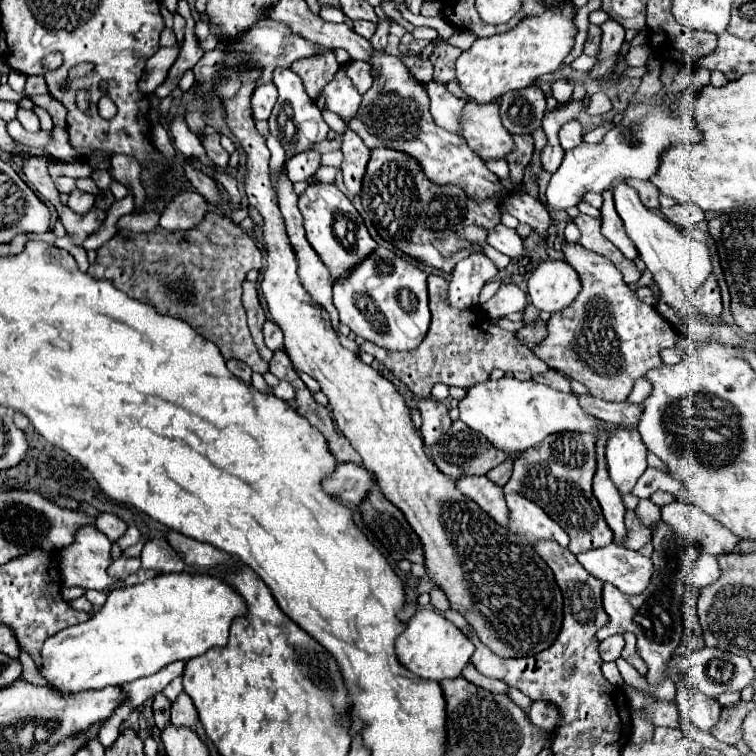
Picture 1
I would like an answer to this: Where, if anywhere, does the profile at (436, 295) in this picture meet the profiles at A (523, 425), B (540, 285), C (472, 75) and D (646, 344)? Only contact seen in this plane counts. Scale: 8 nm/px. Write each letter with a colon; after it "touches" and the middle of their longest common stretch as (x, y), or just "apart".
A: touches (477, 384)
B: apart
C: apart
D: touches (540, 358)

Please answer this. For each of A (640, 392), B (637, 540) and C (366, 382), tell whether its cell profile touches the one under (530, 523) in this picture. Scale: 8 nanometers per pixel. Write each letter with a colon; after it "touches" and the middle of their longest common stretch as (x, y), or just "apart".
A: apart
B: apart
C: touches (519, 535)

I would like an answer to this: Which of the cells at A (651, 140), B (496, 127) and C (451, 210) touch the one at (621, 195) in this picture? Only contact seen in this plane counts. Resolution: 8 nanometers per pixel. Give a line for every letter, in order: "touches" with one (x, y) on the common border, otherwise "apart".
A: touches (616, 179)
B: apart
C: apart

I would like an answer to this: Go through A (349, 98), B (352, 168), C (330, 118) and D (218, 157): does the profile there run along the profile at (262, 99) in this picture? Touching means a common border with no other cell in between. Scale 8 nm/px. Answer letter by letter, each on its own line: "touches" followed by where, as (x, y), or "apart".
A: apart
B: apart
C: apart
D: apart

